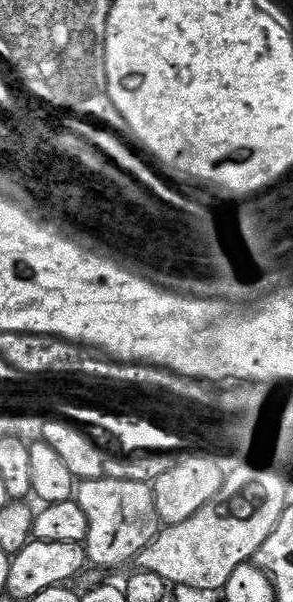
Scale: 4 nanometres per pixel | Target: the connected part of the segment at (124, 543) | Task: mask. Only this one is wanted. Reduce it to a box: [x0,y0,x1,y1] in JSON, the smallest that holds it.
[76,479,160,568]

